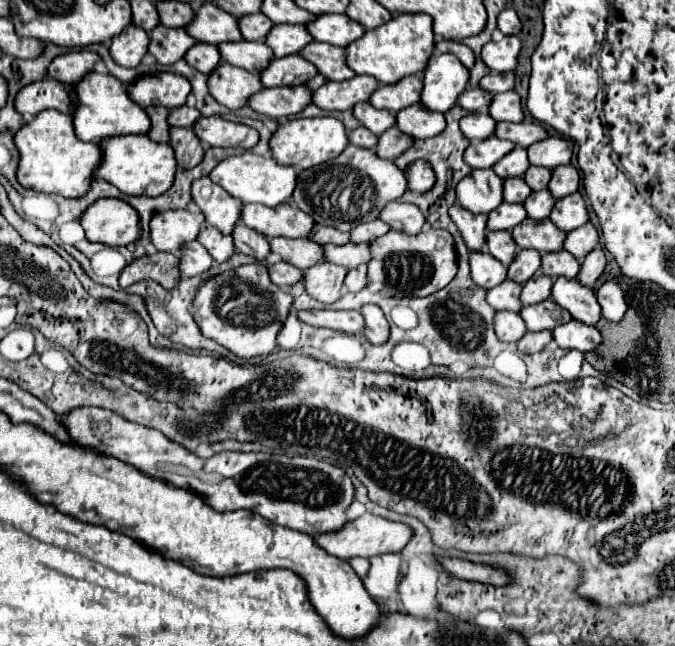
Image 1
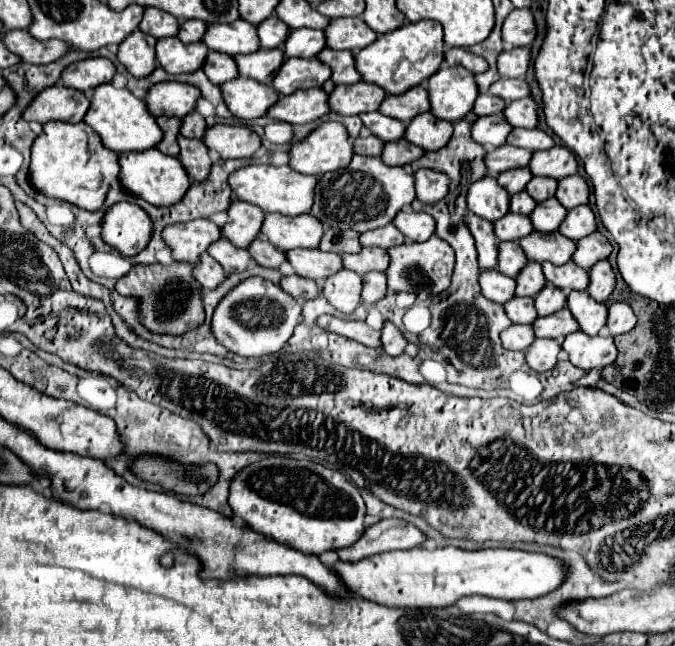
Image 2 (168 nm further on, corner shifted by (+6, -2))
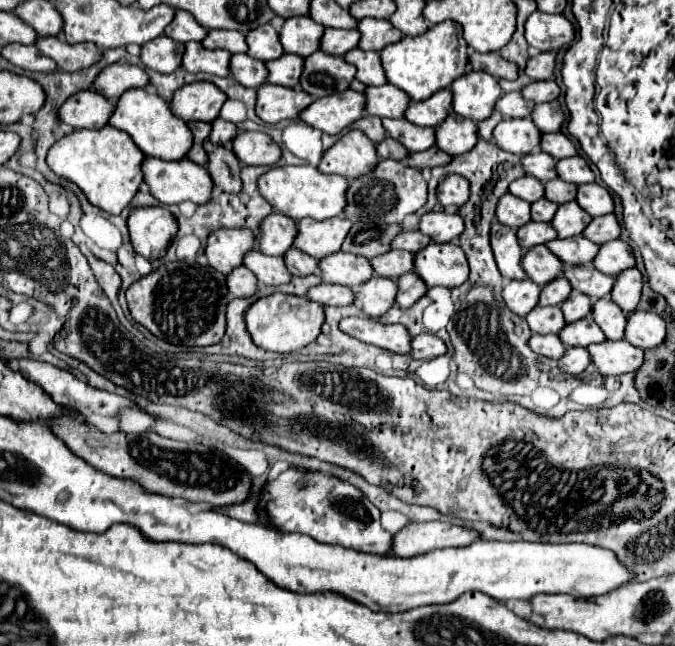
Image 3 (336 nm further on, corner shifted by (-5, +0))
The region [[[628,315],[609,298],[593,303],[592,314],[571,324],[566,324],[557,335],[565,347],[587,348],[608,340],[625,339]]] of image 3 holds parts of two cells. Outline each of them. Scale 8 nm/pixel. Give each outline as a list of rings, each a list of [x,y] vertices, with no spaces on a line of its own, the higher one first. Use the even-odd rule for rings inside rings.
[[[602,298],[593,303],[592,318],[594,322],[600,326],[604,335],[608,340],[625,339],[625,327],[628,315],[623,313],[620,306],[609,298]]]
[[[592,316],[566,324],[557,335],[565,347],[582,347],[588,349],[588,346],[592,344],[607,340],[606,335],[604,335],[600,326],[594,322]]]

